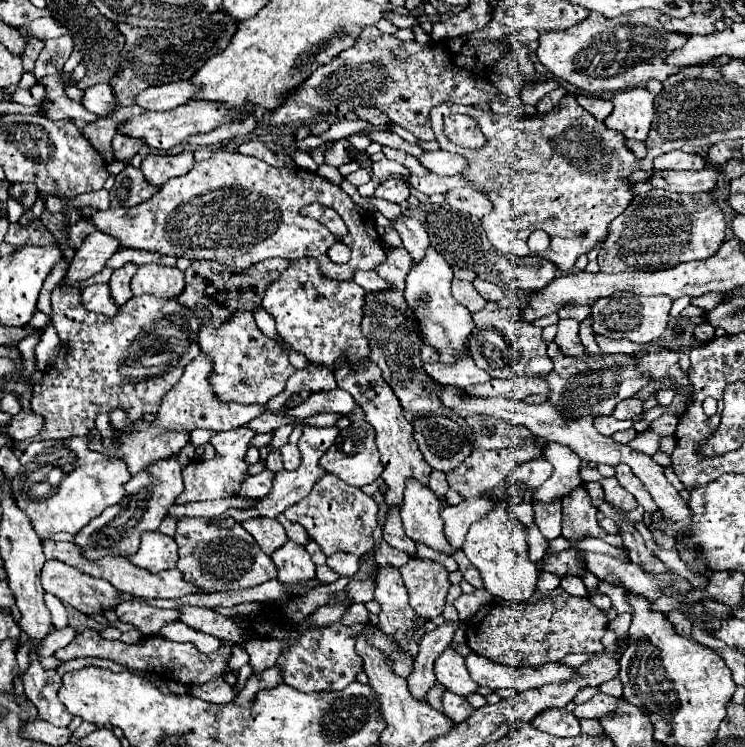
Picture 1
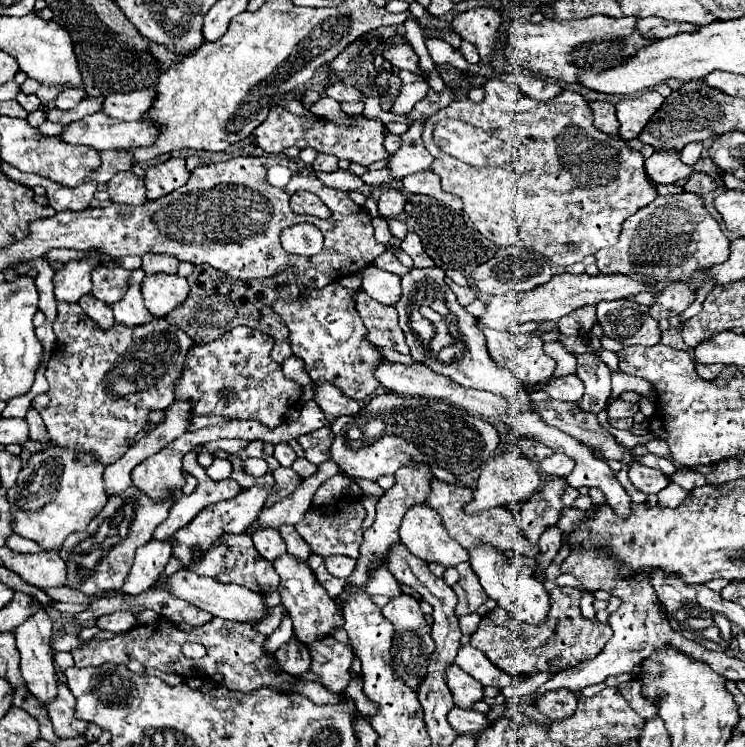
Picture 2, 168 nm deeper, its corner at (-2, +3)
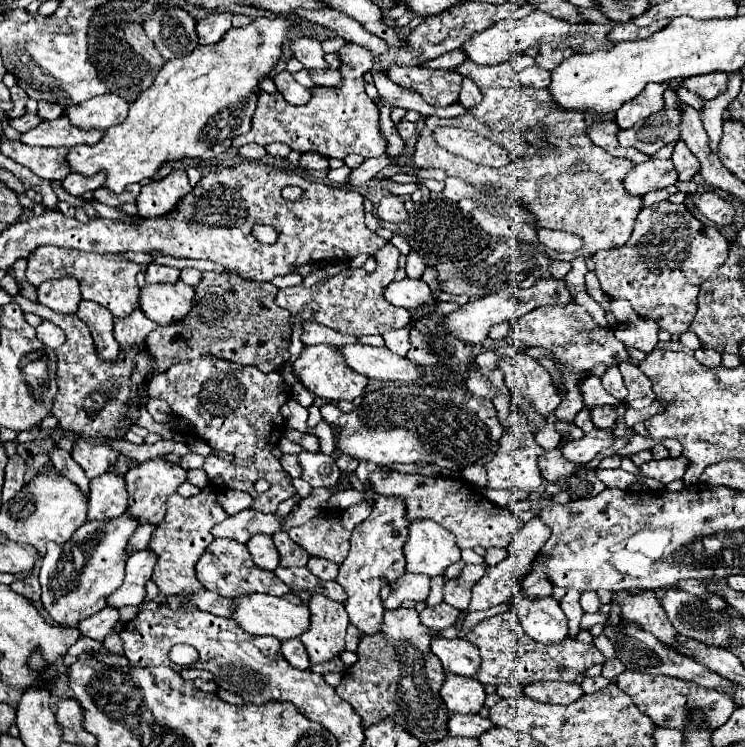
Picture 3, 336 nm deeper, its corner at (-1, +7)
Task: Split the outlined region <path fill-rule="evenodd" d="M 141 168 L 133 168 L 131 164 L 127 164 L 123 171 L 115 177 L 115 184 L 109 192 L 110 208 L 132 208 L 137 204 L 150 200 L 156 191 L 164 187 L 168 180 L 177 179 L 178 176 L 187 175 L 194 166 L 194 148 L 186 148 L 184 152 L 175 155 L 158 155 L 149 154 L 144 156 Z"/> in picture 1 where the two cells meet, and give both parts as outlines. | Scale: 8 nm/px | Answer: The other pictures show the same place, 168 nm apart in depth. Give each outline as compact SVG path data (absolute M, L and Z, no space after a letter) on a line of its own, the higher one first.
M186 148L184 152L175 155L149 154L144 156L141 172L149 184L160 189L168 180L187 175L194 166L194 148Z
M127 164L115 177L115 184L109 192L110 208L132 208L150 200L156 193L156 187L149 184L141 169Z

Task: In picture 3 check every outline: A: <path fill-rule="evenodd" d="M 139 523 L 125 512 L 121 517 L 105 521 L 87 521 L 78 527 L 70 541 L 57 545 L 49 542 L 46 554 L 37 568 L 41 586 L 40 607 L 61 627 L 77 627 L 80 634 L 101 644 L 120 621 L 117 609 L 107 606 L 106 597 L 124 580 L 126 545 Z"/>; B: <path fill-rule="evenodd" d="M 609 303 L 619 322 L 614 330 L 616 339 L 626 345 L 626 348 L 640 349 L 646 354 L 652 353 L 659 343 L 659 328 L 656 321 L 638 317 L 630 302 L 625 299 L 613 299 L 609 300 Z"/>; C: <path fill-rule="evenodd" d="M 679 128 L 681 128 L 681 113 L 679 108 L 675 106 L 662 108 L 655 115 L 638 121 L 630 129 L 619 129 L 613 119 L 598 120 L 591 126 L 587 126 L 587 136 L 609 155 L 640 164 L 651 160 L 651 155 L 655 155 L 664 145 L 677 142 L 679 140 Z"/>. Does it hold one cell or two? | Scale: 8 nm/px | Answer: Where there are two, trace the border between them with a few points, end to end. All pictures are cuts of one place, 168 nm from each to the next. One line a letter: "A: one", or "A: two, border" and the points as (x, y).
A: two, border (106, 605), (104, 608), (83, 619), (77, 626)
B: one
C: two, border (619, 129), (616, 137), (620, 145), (637, 148), (650, 156)

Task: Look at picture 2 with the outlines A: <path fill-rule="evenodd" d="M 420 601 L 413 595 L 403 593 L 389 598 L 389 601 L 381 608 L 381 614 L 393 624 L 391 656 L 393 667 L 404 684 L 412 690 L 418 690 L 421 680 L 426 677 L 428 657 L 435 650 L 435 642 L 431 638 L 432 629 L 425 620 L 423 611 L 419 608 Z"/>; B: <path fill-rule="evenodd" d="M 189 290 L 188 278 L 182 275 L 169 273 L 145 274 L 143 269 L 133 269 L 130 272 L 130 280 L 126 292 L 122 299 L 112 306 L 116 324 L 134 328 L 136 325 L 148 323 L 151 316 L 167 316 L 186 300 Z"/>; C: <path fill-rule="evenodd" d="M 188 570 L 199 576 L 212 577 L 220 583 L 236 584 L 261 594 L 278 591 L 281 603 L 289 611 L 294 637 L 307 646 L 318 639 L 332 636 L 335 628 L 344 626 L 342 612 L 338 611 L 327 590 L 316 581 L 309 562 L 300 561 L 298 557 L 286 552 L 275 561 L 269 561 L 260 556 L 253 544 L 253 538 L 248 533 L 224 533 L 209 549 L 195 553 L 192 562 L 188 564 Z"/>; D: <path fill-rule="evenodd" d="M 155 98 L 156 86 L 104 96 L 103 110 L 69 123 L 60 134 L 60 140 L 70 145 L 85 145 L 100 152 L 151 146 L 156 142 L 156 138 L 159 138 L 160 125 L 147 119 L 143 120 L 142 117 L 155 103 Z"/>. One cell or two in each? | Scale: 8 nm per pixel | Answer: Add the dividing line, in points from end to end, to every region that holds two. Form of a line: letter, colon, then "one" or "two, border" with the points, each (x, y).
A: one
B: two, border (146, 274), (140, 283), (140, 292), (144, 306), (152, 315)
C: two, border (272, 562), (272, 566), (279, 578), (278, 590)
D: two, border (101, 111), (124, 121), (142, 118)

